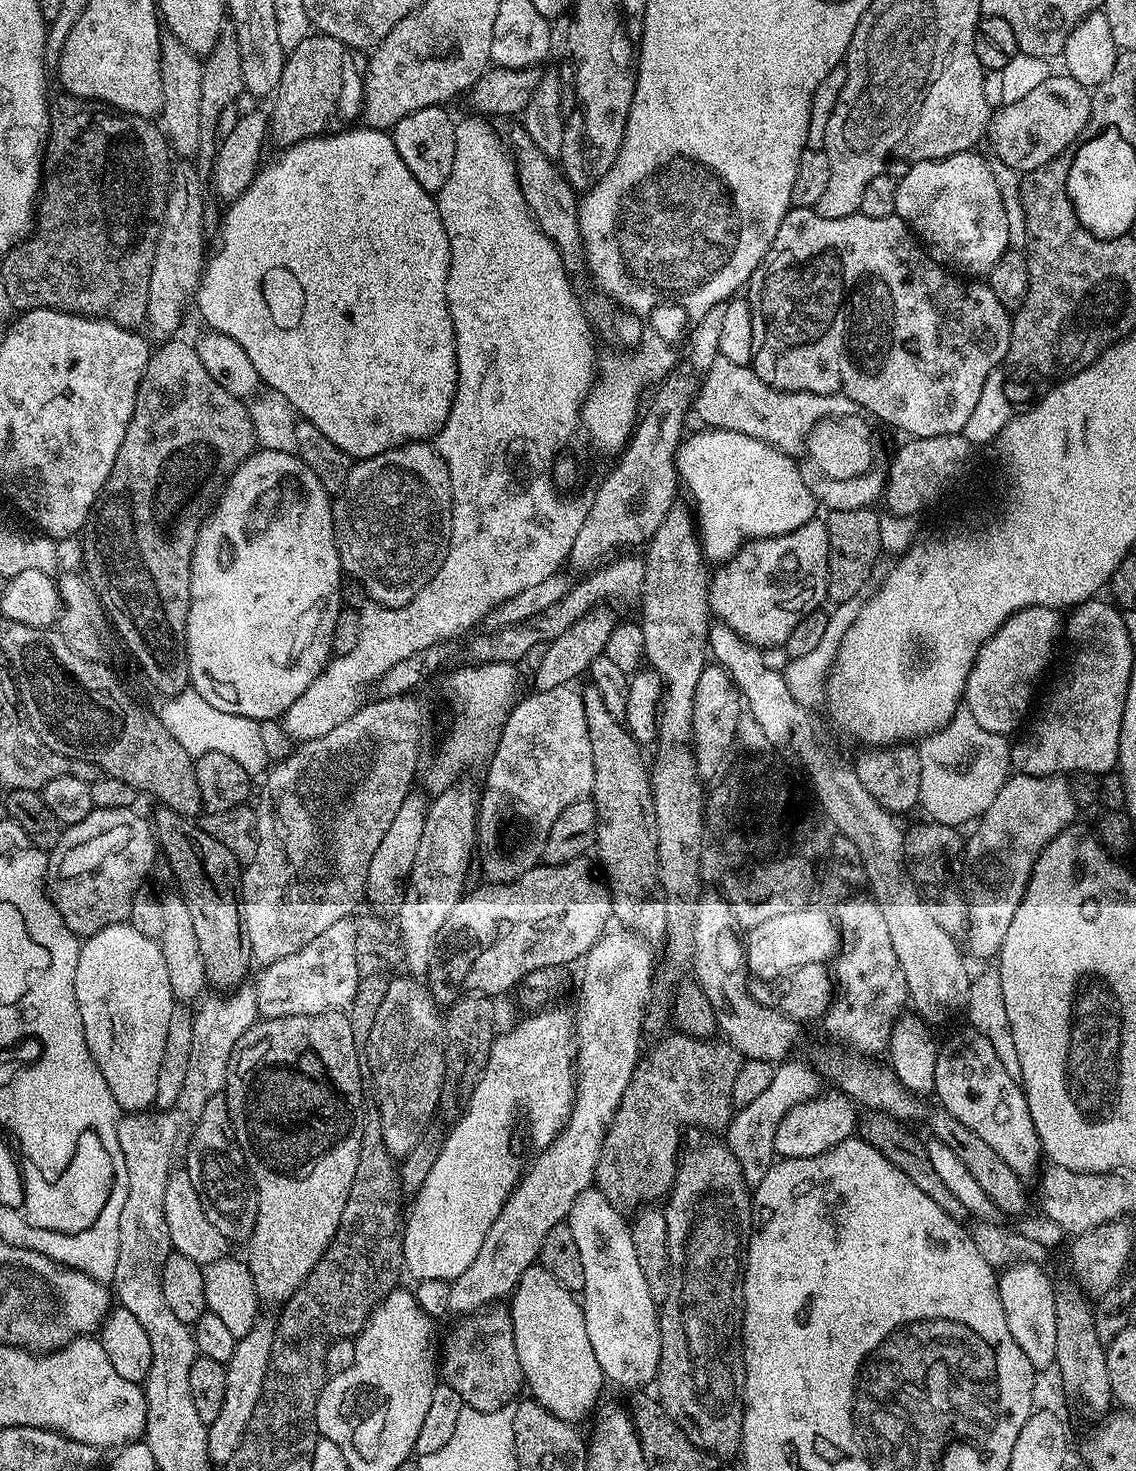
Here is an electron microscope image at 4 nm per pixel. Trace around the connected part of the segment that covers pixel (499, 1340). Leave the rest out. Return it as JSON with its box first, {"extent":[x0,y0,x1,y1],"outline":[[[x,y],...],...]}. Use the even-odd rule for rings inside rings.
{"extent":[438,1306,524,1412],"outline":[[[489,1306],[473,1315],[460,1329],[457,1330],[456,1336],[452,1336],[448,1340],[448,1345],[443,1345],[442,1348],[442,1363],[439,1365],[438,1372],[442,1377],[443,1383],[450,1386],[450,1390],[455,1390],[458,1393],[458,1398],[462,1398],[462,1402],[467,1407],[473,1408],[474,1410],[482,1410],[483,1412],[493,1412],[499,1408],[505,1408],[510,1403],[513,1403],[517,1399],[515,1397],[519,1394],[520,1388],[522,1392],[522,1385],[524,1384],[524,1375],[522,1374],[522,1366],[518,1362],[518,1350],[514,1346],[514,1328],[512,1326],[512,1313],[507,1307],[504,1306]]]}

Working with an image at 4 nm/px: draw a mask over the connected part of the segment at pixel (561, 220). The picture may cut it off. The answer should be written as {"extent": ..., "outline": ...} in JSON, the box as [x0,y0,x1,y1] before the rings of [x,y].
{"extent":[511,130,585,274],"outline":[[[516,130],[512,136],[511,147],[517,148],[514,152],[514,163],[516,166],[516,177],[520,183],[522,196],[532,214],[536,225],[544,231],[558,246],[562,254],[564,268],[569,274],[576,274],[576,271],[585,267],[584,243],[578,226],[578,196],[571,184],[564,178],[564,173],[542,150],[534,146],[534,142],[523,130]]]}

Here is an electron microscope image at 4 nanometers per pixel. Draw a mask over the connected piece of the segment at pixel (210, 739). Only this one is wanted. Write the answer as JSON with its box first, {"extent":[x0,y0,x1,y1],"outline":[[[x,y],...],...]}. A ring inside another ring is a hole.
{"extent":[158,686,270,778],"outline":[[[191,686],[177,696],[167,697],[163,703],[164,705],[158,709],[162,726],[189,756],[195,758],[211,752],[227,754],[228,757],[234,758],[234,762],[238,762],[238,766],[242,766],[242,770],[246,770],[252,778],[256,778],[256,775],[259,777],[269,767],[270,759],[265,744],[262,743],[259,729],[261,721],[242,718],[238,714],[226,714],[226,710],[218,710],[215,706],[210,706],[210,702],[206,702],[206,698],[202,698],[202,694],[198,694]]]}

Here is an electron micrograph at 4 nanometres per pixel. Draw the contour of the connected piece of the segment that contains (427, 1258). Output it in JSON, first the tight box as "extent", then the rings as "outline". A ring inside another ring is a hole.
{"extent":[402,1006,576,1282],"outline":[[[548,1006],[543,1010],[536,1010],[525,1015],[528,1016],[525,1020],[518,1021],[509,1032],[501,1031],[493,1040],[486,1066],[482,1070],[482,1074],[478,1078],[467,1104],[463,1105],[462,1111],[455,1121],[457,1124],[452,1129],[450,1127],[447,1129],[444,1145],[430,1170],[430,1174],[426,1174],[426,1182],[422,1182],[422,1186],[411,1197],[412,1209],[409,1212],[407,1209],[406,1219],[402,1224],[402,1239],[404,1242],[402,1264],[407,1275],[409,1272],[413,1276],[413,1281],[442,1280],[451,1282],[458,1279],[462,1274],[466,1274],[470,1262],[474,1262],[474,1257],[477,1256],[479,1248],[482,1247],[482,1241],[486,1238],[486,1230],[490,1230],[490,1226],[494,1226],[494,1218],[498,1218],[502,1206],[508,1201],[508,1197],[512,1195],[512,1189],[516,1187],[522,1176],[522,1168],[516,1165],[516,1152],[512,1149],[512,1131],[516,1128],[516,1119],[519,1118],[520,1112],[525,1112],[528,1115],[528,1132],[532,1135],[533,1142],[537,1144],[537,1149],[547,1148],[549,1144],[554,1142],[556,1135],[564,1129],[564,1123],[568,1121],[568,1116],[572,1113],[572,1099],[576,1097],[576,1034],[573,1013],[569,1009],[567,1012],[564,1008],[556,1007]]]}

